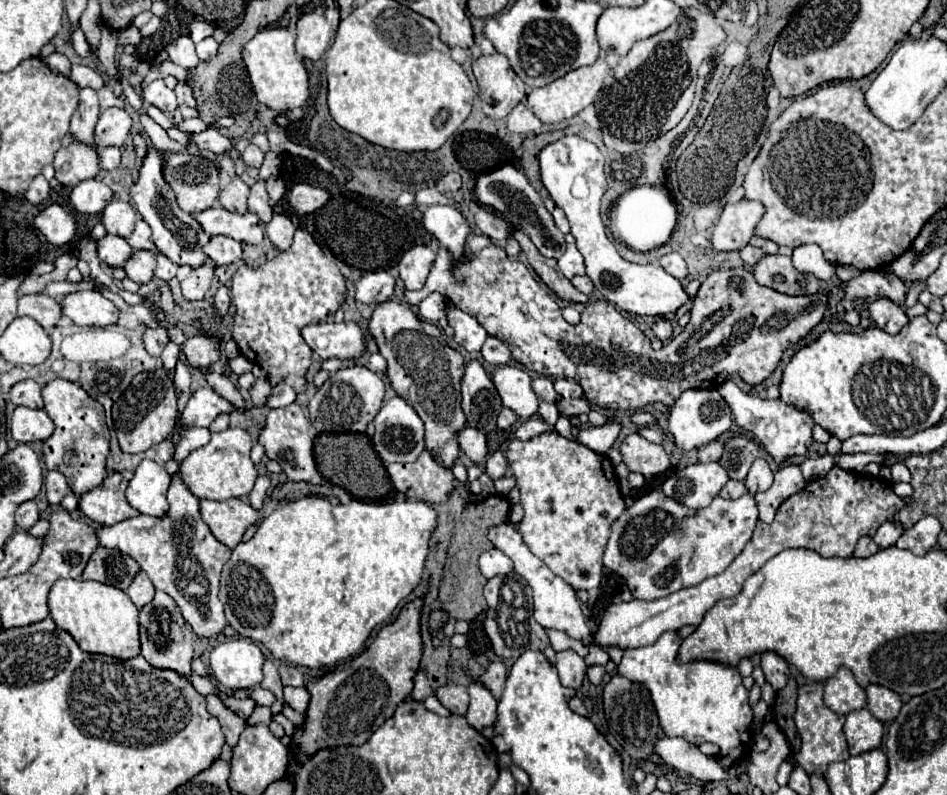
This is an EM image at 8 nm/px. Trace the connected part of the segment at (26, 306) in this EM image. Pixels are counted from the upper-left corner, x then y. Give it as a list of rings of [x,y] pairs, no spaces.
[[[24,295],[18,301],[18,315],[28,315],[44,329],[52,329],[62,317],[62,305],[48,295]]]

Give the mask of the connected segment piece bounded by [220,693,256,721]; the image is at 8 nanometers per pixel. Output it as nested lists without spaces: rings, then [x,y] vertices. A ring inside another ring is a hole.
[[[220,693],[220,699],[234,711],[238,713],[244,721],[252,715],[252,711],[256,709],[256,701],[254,699],[234,699],[234,697],[228,697],[226,693]]]

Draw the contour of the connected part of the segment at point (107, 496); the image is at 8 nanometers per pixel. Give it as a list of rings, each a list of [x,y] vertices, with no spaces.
[[[112,473],[104,483],[80,497],[80,511],[100,525],[116,525],[128,517],[136,517],[138,511],[132,509],[124,497],[128,479],[122,473]]]

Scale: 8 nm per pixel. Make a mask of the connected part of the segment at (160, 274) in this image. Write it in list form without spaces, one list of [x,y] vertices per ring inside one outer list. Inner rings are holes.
[[[156,251],[156,259],[158,259],[158,267],[156,267],[154,275],[156,275],[158,279],[162,279],[162,281],[170,281],[170,279],[176,275],[178,265],[172,263],[168,257],[164,257],[164,255],[158,253],[158,251]]]

